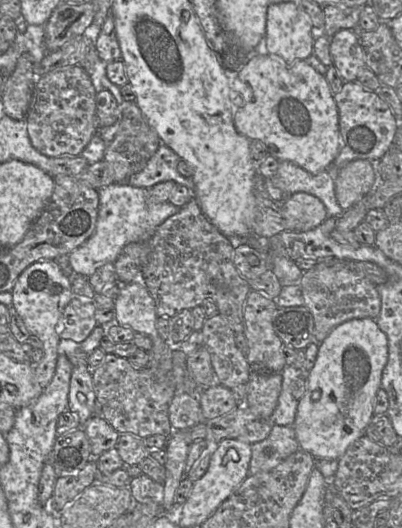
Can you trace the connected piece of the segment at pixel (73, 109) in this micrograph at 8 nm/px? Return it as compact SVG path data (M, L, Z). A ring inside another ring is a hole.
M81 65L57 68L37 78L26 117L32 146L50 158L80 155L98 132L96 95L92 79Z

